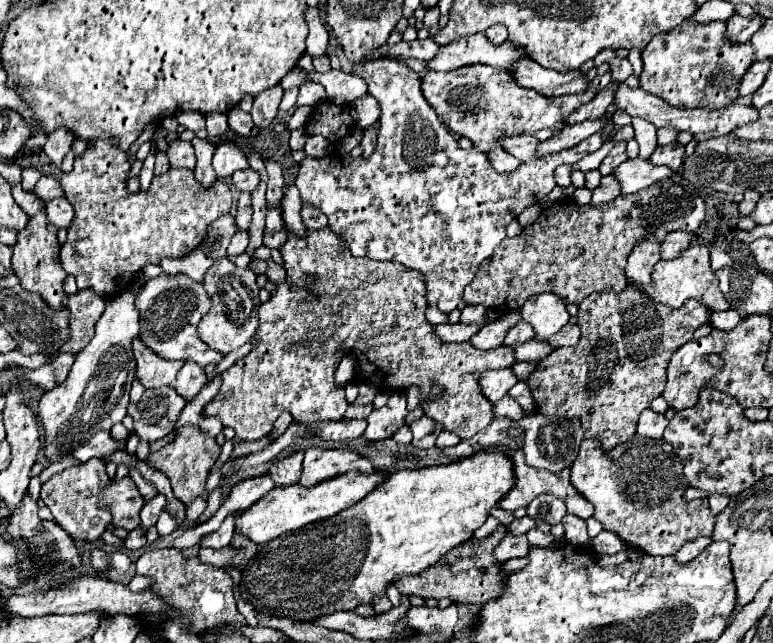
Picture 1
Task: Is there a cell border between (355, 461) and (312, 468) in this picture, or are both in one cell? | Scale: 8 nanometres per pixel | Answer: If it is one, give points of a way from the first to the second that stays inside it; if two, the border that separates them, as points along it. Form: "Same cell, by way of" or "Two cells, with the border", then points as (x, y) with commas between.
Same cell, by way of (320, 463)

